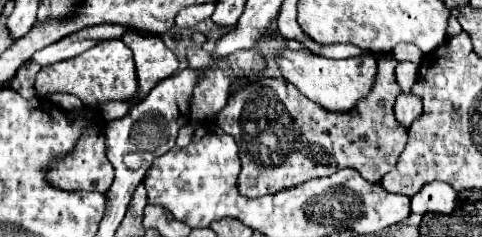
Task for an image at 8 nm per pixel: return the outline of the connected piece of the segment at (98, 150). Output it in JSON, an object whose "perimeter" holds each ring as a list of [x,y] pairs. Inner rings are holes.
{"perimeter":[[[91,128],[83,134],[81,142],[73,150],[73,154],[65,156],[63,160],[55,162],[47,174],[47,178],[57,184],[57,188],[63,190],[95,190],[95,192],[107,192],[113,182],[113,166],[105,156],[105,138],[101,134],[101,128]]]}

